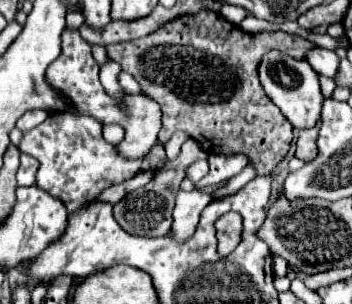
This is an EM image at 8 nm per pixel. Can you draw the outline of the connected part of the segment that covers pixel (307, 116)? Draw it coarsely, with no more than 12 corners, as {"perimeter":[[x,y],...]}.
{"perimeter":[[262,57],[266,95],[296,129],[316,127],[324,95],[308,61]]}

